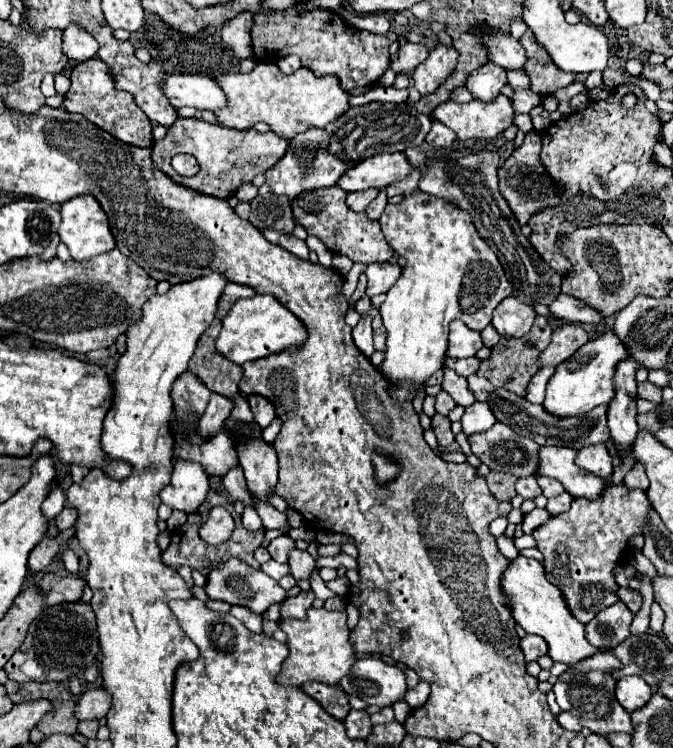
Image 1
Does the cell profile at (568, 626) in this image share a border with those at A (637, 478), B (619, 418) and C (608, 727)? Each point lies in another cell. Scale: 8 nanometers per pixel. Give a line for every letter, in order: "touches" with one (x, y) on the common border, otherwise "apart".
A: apart
B: apart
C: touches (584, 659)

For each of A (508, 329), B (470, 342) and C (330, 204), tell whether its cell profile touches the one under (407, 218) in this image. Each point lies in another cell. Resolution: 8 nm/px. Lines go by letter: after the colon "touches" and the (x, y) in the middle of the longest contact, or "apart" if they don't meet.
A: touches (498, 305)
B: touches (449, 332)
C: touches (385, 238)

